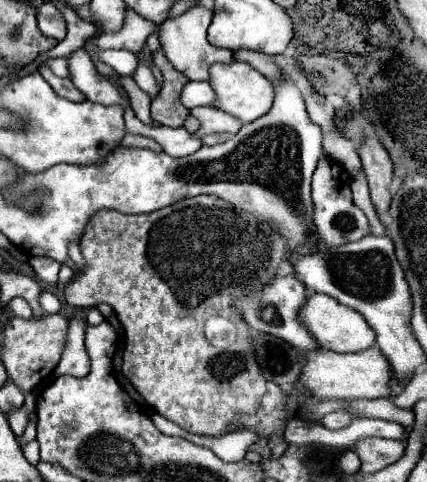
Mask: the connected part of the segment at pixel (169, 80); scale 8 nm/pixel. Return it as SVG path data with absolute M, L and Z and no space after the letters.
M162 51L154 55L154 63L162 71L164 85L162 85L160 95L152 99L152 119L160 125L182 127L188 117L188 109L180 103L180 91L188 79L168 63Z

